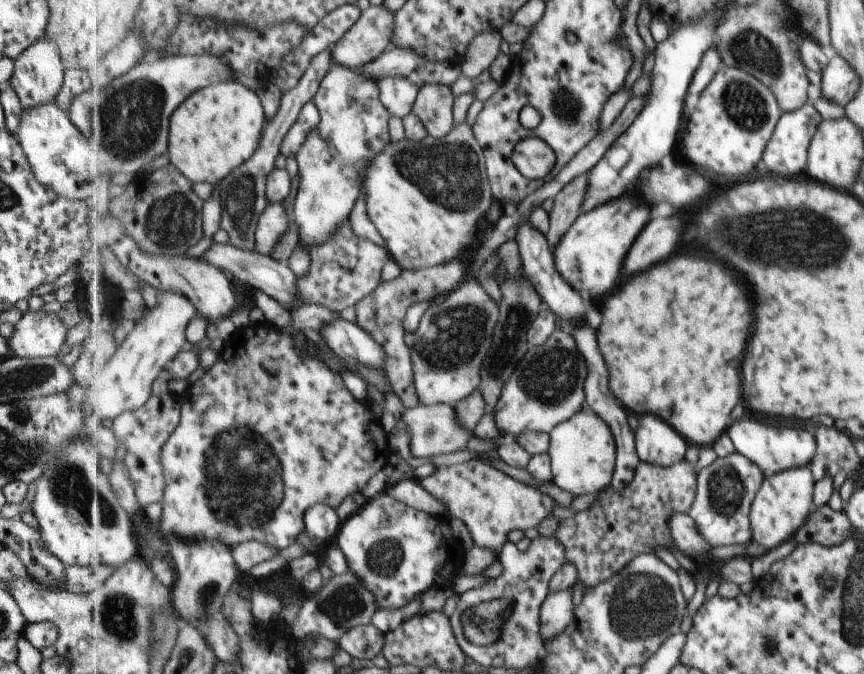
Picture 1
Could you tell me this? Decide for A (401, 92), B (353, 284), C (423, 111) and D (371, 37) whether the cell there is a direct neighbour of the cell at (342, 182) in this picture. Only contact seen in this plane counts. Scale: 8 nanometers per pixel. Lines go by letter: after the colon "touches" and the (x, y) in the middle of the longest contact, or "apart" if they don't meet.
A: touches (380, 99)
B: touches (329, 237)
C: apart
D: touches (347, 67)

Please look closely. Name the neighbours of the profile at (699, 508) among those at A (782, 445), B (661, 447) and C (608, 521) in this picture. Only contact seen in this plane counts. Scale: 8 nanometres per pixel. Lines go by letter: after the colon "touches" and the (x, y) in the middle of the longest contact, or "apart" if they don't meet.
A: touches (752, 461)
B: apart
C: touches (697, 490)

